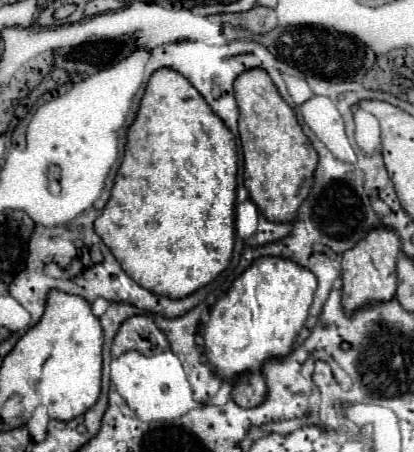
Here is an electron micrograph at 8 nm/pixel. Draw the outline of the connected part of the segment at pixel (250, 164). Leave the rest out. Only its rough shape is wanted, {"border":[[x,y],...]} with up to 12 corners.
{"border":[[265,70],[237,76],[243,182],[293,222],[317,152]]}

